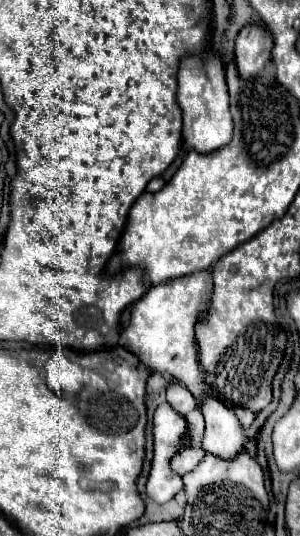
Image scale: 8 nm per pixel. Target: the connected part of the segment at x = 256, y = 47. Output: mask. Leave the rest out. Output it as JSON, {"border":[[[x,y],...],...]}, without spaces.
{"border":[[[246,25],[236,37],[236,67],[244,79],[260,73],[274,47],[272,33],[262,25]]]}

